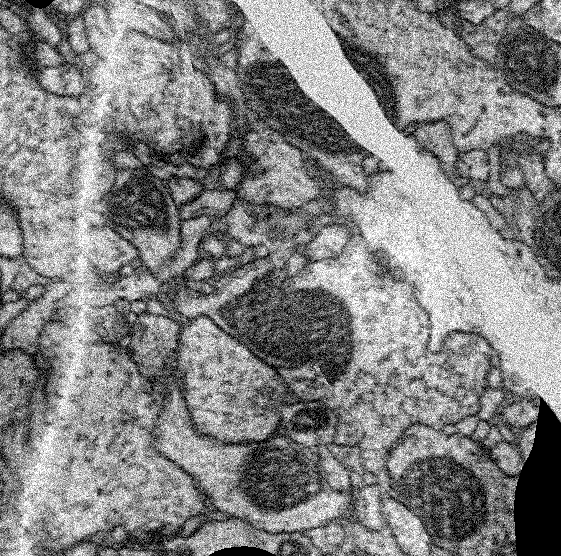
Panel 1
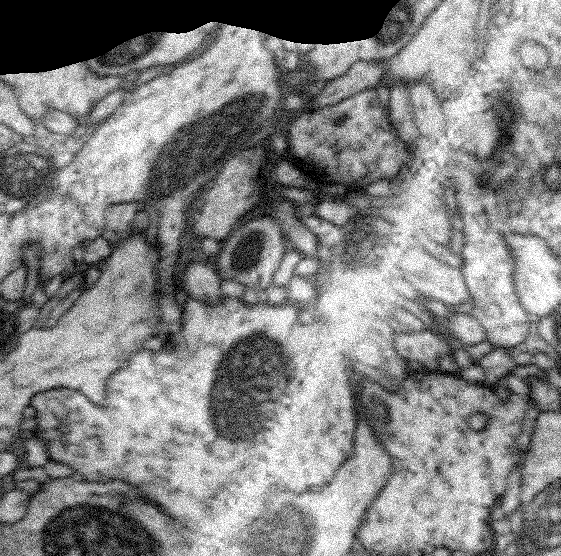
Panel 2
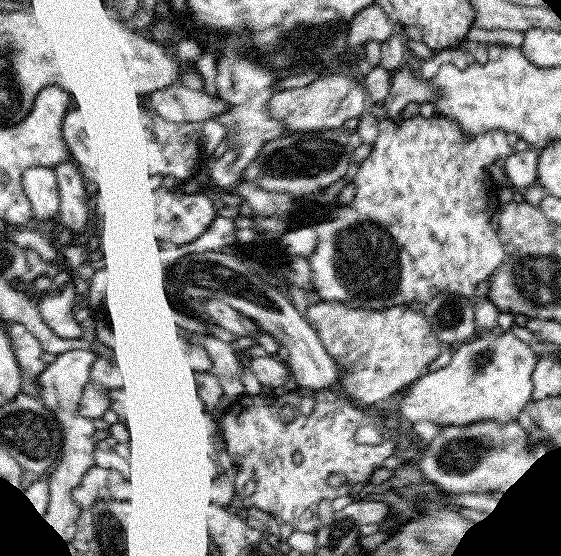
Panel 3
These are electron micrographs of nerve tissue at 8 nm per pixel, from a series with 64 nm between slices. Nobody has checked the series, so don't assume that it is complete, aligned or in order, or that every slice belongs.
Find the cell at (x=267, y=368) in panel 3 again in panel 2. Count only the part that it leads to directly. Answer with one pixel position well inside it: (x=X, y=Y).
(x=422, y=350)

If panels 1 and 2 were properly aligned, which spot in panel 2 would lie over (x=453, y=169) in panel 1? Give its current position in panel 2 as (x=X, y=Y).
(x=103, y=251)

